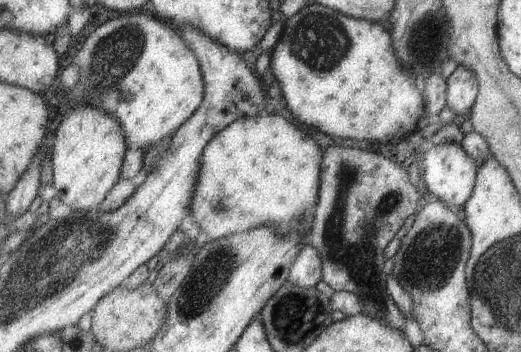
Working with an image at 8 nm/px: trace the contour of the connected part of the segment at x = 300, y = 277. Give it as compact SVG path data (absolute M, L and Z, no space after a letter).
M306 245L301 248L296 260L293 260L287 281L295 287L307 289L315 287L322 278L323 268L320 255L312 245Z

